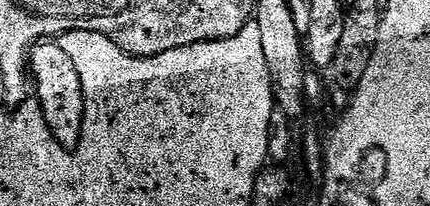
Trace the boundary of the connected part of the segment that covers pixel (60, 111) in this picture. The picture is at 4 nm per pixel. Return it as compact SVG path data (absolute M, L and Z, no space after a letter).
M44 36L37 41L35 48L27 52L26 61L33 75L27 80L28 92L25 100L33 104L41 114L41 120L47 126L47 134L57 136L55 142L77 146L75 142L84 135L88 101L80 71L66 52L63 40L60 36Z

